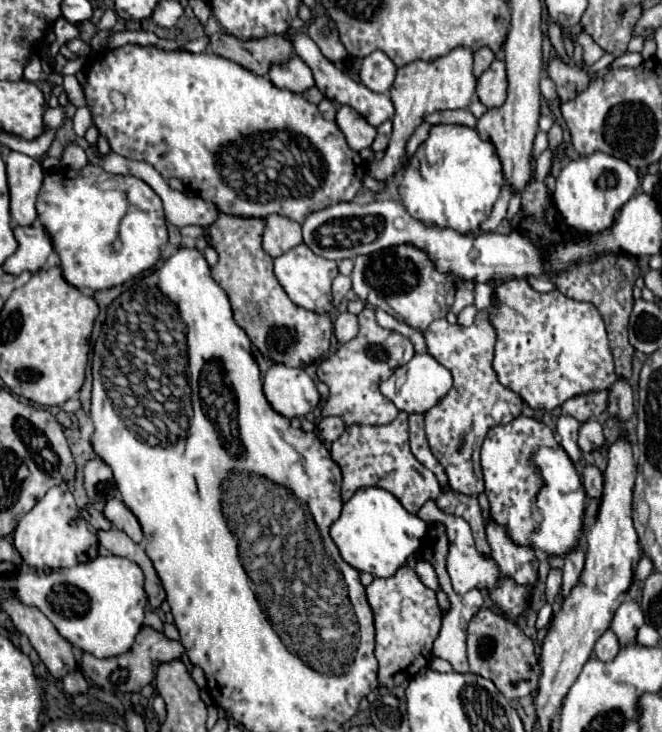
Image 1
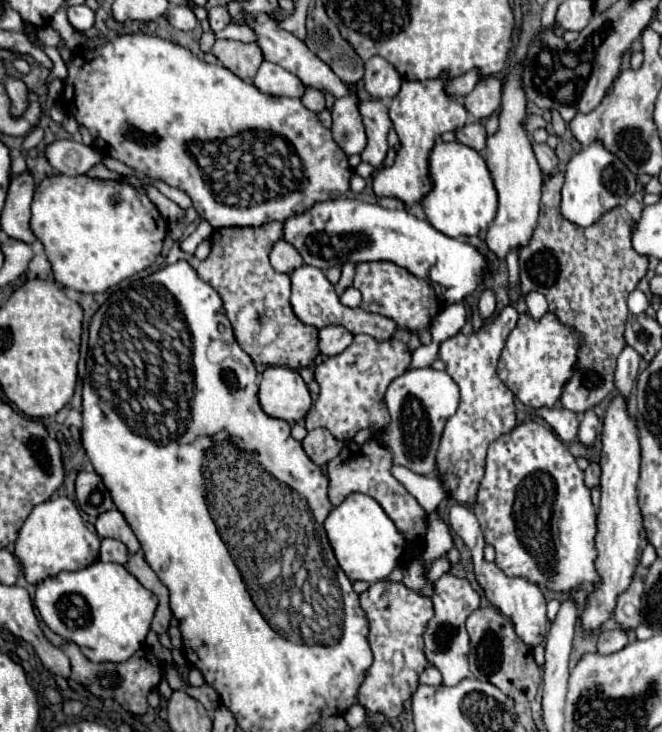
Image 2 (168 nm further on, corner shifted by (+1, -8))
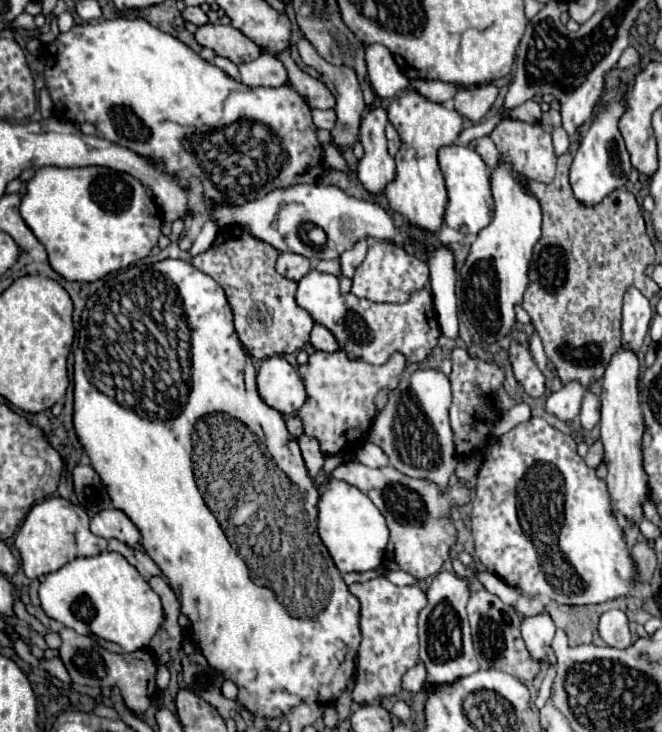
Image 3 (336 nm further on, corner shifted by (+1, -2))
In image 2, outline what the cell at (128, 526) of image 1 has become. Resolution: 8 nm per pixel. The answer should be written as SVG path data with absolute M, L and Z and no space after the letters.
M112 508L110 512L104 512L102 516L98 516L96 532L98 532L100 538L116 538L116 540L124 542L124 546L128 548L130 554L140 550L138 538L134 536L134 532L130 530L128 522L124 520L120 510L116 510L116 508Z

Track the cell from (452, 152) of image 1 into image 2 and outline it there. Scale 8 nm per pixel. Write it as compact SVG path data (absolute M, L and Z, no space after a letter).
M436 142L432 152L430 152L430 158L428 158L428 178L432 182L432 190L420 200L420 206L426 214L426 220L436 230L440 230L442 234L446 234L450 238L476 236L480 230L486 230L488 224L494 220L498 194L496 194L496 188L494 188L492 174L486 166L486 160L474 148L460 144L460 142Z

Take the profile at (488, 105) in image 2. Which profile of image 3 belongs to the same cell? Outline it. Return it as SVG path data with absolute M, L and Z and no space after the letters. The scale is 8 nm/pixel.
M494 84L458 88L454 96L454 108L458 114L470 118L476 124L488 114L496 96L498 96L498 88Z

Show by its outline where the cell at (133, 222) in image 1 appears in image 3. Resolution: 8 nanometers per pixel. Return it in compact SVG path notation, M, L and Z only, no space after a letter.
M42 166L26 184L26 194L20 202L20 216L30 226L34 236L44 244L50 266L66 280L94 282L110 272L126 270L130 264L146 258L158 244L160 212L148 196L142 182L124 172L114 172L104 166L82 168L58 168Z

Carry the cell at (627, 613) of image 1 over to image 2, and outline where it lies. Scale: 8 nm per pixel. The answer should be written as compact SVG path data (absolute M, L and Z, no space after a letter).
M634 576L632 584L626 588L626 592L622 592L622 596L618 596L618 604L614 610L614 618L618 622L618 626L626 632L636 630L640 626L640 596L644 590L644 582Z

